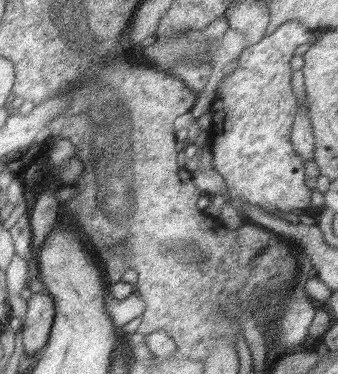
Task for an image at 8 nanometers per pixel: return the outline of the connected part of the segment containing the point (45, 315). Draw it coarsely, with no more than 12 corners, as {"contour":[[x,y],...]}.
{"contour":[[30,294],[22,344],[42,352],[54,324],[54,298]]}

